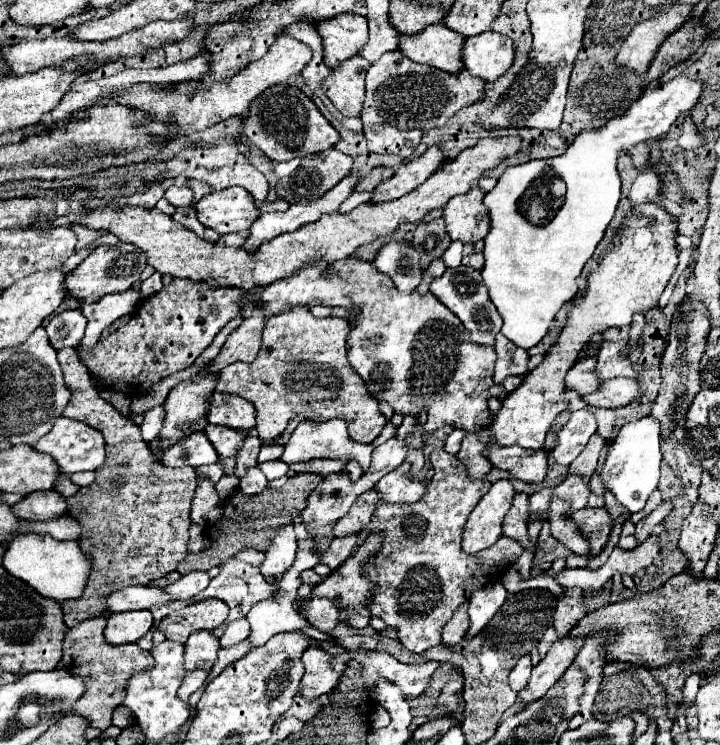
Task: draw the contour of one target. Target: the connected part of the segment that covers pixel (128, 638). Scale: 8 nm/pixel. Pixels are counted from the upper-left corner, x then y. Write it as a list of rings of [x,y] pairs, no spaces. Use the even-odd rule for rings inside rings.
[[[128,611],[128,613],[110,613],[104,637],[112,645],[136,643],[152,627],[150,611]]]

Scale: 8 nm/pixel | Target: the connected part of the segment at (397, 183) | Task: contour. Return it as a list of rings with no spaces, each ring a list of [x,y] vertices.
[[[432,145],[430,149],[426,149],[418,159],[412,159],[406,165],[400,165],[400,169],[386,181],[382,181],[376,189],[374,189],[374,197],[372,201],[382,203],[382,201],[392,201],[398,199],[410,191],[414,191],[418,185],[422,185],[434,171],[440,169],[440,165],[444,163],[444,153],[440,151],[440,147]]]

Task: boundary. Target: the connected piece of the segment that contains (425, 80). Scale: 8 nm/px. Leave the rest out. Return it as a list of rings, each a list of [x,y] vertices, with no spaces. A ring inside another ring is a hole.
[[[398,49],[388,51],[372,63],[366,75],[366,101],[360,119],[364,123],[368,149],[374,153],[398,153],[410,157],[428,129],[442,127],[460,109],[482,101],[484,81],[472,77],[466,69],[458,75],[448,75],[430,65],[410,61]]]

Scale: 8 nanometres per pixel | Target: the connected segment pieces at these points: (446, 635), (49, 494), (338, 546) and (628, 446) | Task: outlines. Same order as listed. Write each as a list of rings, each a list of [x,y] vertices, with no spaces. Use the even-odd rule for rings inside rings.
[[[462,603],[454,611],[452,619],[444,625],[444,631],[442,631],[442,643],[444,645],[458,645],[464,639],[464,633],[468,629],[468,613],[466,613],[466,609],[468,609],[468,603]]]
[[[36,491],[26,495],[12,511],[24,521],[52,521],[66,513],[66,499],[58,491]]]
[[[350,535],[350,537],[344,537],[344,539],[332,539],[330,541],[330,545],[328,545],[328,549],[324,549],[324,551],[320,551],[320,559],[322,559],[322,563],[324,565],[328,565],[330,569],[336,569],[336,567],[340,567],[350,555],[352,555],[352,551],[358,547],[358,543],[356,543],[356,537],[354,535]]]
[[[642,417],[628,421],[620,427],[616,439],[606,443],[606,459],[600,469],[600,479],[606,491],[612,491],[616,501],[628,511],[638,513],[644,509],[648,497],[656,491],[660,479],[660,423],[658,419]]]

